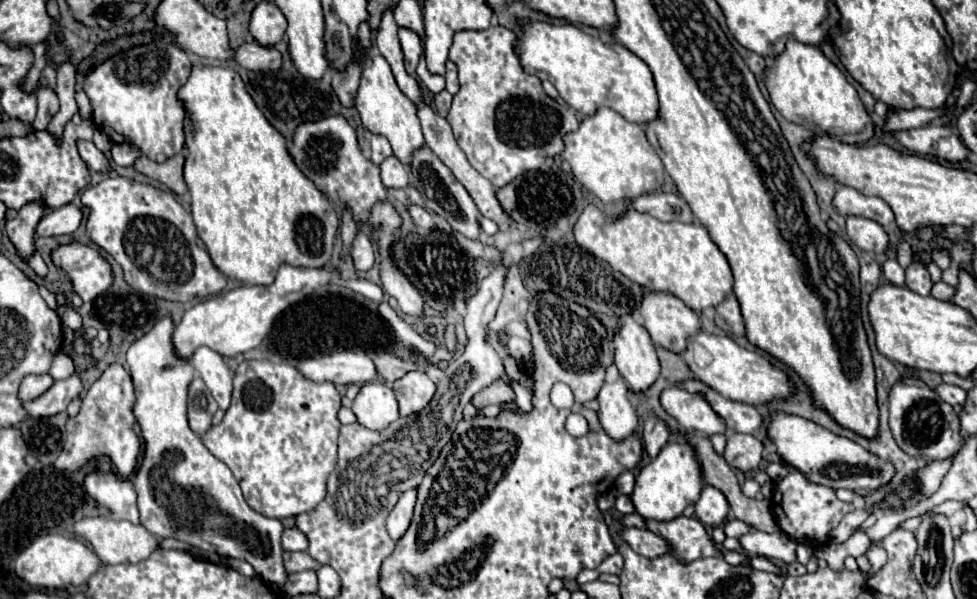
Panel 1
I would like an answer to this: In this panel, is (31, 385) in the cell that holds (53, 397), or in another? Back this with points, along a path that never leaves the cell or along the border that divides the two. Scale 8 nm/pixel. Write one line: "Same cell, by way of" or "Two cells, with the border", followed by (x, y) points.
Two cells, with the border (23, 403), (42, 396), (55, 381)

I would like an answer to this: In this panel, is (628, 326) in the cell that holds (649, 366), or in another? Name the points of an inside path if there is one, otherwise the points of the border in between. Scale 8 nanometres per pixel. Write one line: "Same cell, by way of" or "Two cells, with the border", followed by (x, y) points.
Same cell, by way of (644, 364)

